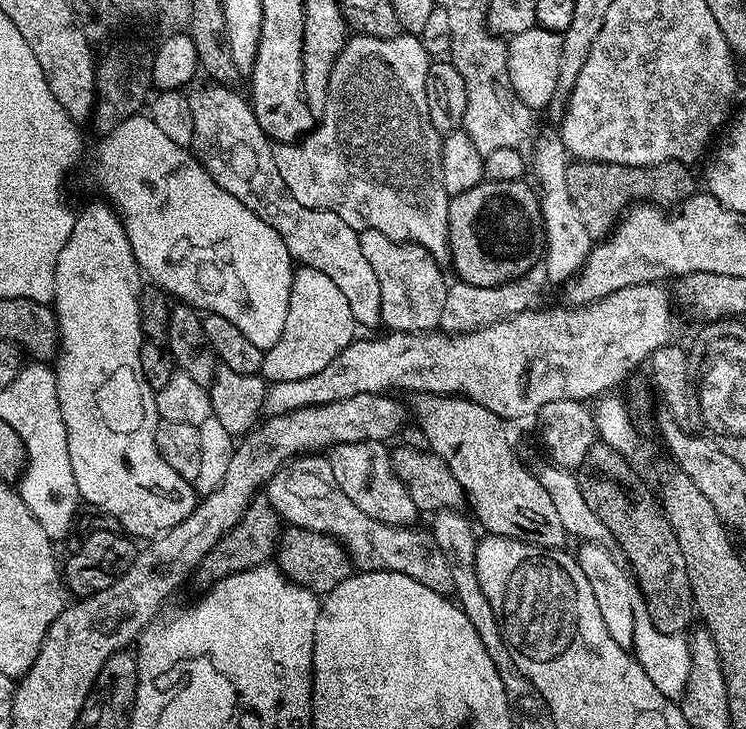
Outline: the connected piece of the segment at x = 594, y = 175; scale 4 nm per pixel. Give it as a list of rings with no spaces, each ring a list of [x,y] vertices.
[[[597,160],[569,163],[566,170],[566,190],[586,222],[586,230],[596,238],[600,228],[608,230],[617,223],[618,217],[633,202],[647,202],[657,206],[679,206],[693,195],[692,176],[687,167],[678,163],[651,164],[649,168],[625,164],[600,164]]]

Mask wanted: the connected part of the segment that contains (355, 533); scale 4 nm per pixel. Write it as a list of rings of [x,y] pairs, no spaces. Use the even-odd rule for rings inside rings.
[[[304,454],[285,464],[284,467],[277,470],[274,478],[268,481],[266,495],[285,525],[333,536],[348,552],[348,557],[352,559],[353,569],[361,572],[406,574],[406,578],[414,578],[414,582],[422,582],[422,586],[430,586],[430,590],[435,592],[445,594],[452,592],[450,566],[446,562],[442,550],[436,545],[431,531],[419,532],[419,527],[416,526],[383,524],[370,518],[370,514],[362,514],[362,510],[358,510],[358,506],[354,506],[354,502],[350,502],[350,498],[346,498],[346,494],[342,494],[342,490],[338,490],[338,482],[334,482],[334,474],[327,455]]]

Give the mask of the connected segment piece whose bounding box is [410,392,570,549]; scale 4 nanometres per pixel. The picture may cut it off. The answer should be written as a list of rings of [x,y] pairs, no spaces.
[[[418,392],[411,397],[410,412],[416,415],[424,436],[428,439],[427,447],[449,467],[458,480],[466,497],[467,507],[472,507],[471,515],[478,521],[485,533],[493,536],[505,536],[511,540],[523,540],[525,544],[536,544],[539,548],[565,547],[564,540],[569,539],[568,532],[558,518],[553,500],[546,494],[545,487],[539,482],[535,471],[528,470],[516,457],[512,449],[512,440],[508,437],[505,421],[498,414],[486,410],[486,406],[476,404],[462,395],[436,395],[435,393]]]

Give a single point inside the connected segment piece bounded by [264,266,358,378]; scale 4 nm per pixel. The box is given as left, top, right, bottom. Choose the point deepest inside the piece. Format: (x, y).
(319, 324)

